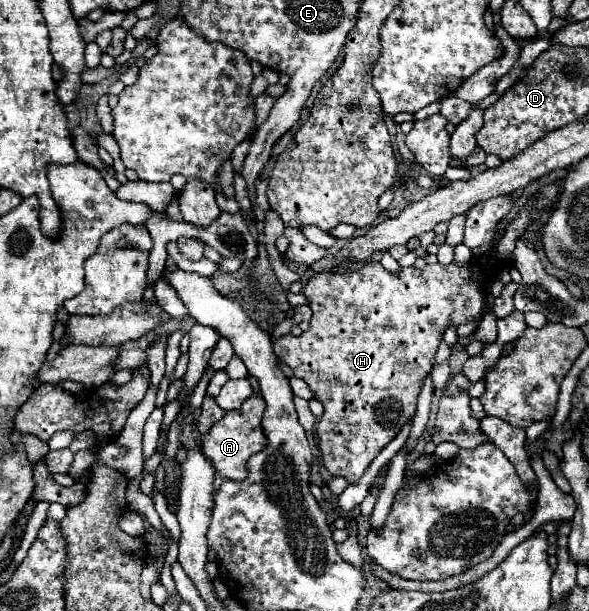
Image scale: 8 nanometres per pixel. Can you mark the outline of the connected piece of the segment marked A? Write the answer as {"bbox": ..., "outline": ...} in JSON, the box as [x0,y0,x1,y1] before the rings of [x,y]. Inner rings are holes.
{"bbox":[203,394,267,482],"outline":[[[251,394],[251,398],[247,398],[247,402],[239,410],[227,412],[219,422],[215,422],[215,428],[211,428],[207,436],[203,436],[203,454],[213,462],[215,470],[223,478],[243,482],[243,478],[247,478],[247,460],[267,446],[267,438],[261,428],[263,410],[265,410],[263,396]]]}

